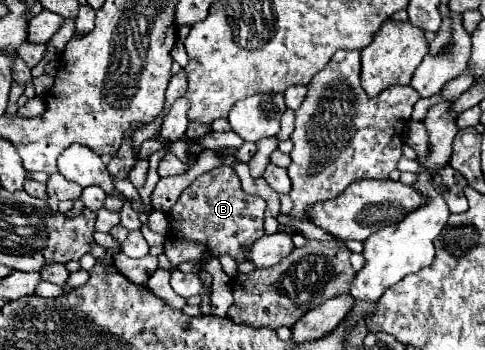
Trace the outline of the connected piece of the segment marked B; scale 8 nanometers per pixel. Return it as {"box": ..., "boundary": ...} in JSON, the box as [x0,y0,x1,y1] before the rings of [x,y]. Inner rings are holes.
{"box":[167,166,265,264],"boundary":[[[217,166],[201,174],[167,212],[169,232],[177,240],[199,242],[209,258],[219,258],[223,254],[231,256],[237,264],[245,262],[249,248],[261,236],[265,236],[263,214],[265,200],[259,196],[249,196],[241,188],[241,180],[229,166]]]}

